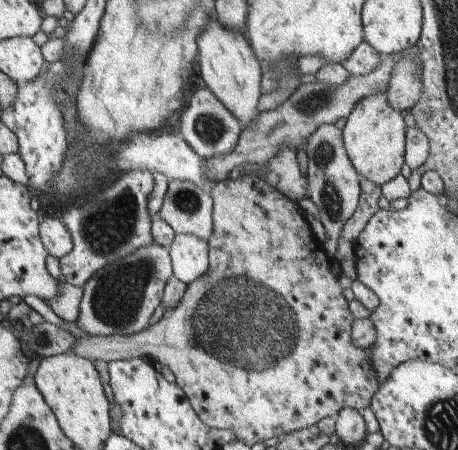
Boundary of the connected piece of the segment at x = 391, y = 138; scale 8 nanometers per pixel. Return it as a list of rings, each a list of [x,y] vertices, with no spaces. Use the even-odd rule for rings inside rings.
[[[384,92],[369,94],[363,98],[346,119],[344,128],[344,143],[353,161],[357,172],[369,182],[381,186],[388,183],[399,174],[399,168],[403,166],[403,132],[405,122],[401,114],[393,109]]]

